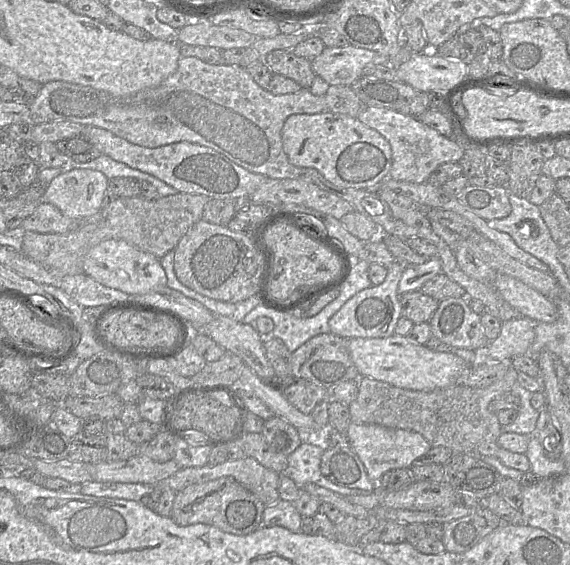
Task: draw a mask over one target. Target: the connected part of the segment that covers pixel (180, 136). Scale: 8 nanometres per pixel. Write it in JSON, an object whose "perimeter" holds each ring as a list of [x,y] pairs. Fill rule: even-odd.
{"perimeter":[[[181,57],[176,71],[155,88],[145,89],[127,97],[116,97],[89,86],[66,81],[50,81],[42,85],[39,94],[29,104],[29,108],[31,125],[52,121],[71,121],[83,126],[96,126],[106,129],[130,143],[148,148],[186,141],[212,148],[249,172],[261,174],[267,178],[309,181],[320,189],[349,202],[355,211],[377,224],[383,235],[394,235],[404,241],[412,237],[418,237],[433,242],[437,246],[437,257],[441,262],[442,273],[459,284],[465,290],[468,299],[481,301],[485,305],[486,311],[498,318],[498,292],[496,288],[466,275],[460,269],[451,248],[431,228],[415,229],[395,218],[387,203],[378,196],[375,188],[339,188],[327,181],[316,169],[297,167],[288,161],[281,138],[281,130],[285,120],[293,114],[329,112],[327,111],[325,96],[315,96],[309,91],[309,88],[301,88],[294,93],[274,95],[261,88],[246,68],[233,65],[212,65],[196,57]]]}

